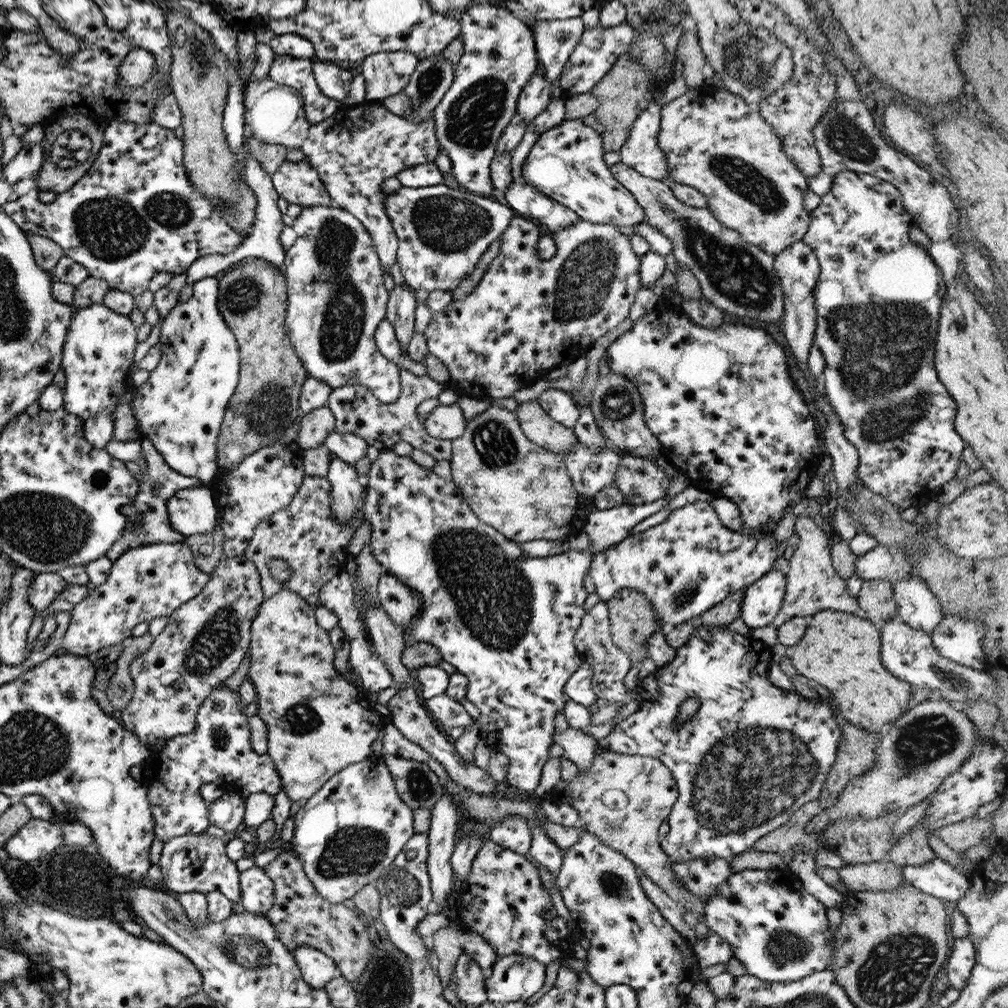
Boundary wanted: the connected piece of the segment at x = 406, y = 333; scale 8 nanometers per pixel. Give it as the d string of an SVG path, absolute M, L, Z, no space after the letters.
M395 285L388 292L385 320L394 328L394 334L401 347L407 353L407 341L414 330L414 310L416 302L413 289L409 285Z

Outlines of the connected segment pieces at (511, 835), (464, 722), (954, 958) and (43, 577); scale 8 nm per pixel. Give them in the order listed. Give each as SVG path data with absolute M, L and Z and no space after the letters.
M503 815L499 821L495 821L489 828L489 841L501 845L517 854L528 854L531 845L531 834L528 828L529 822L521 815Z
M444 692L428 698L423 704L428 716L435 722L439 722L446 732L451 728L463 729L475 721L459 701L449 698Z
M967 936L954 939L951 953L943 966L949 987L961 991L961 988L965 987L974 964L975 950L971 940Z
M56 573L34 574L33 581L27 590L29 605L37 611L43 611L51 603L51 600L55 600L63 592L65 584L66 582Z

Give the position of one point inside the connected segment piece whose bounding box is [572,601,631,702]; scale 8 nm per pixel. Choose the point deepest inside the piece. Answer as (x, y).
(591, 640)

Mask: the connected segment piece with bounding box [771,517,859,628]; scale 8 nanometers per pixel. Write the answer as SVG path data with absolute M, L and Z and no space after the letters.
M801 518L795 525L799 544L793 548L791 558L787 560L789 568L785 574L785 594L781 607L776 612L771 625L777 628L793 617L810 618L819 610L839 611L854 614L859 608L856 596L852 596L847 591L845 581L833 571L830 560L830 549L827 546L825 532L826 526L818 527L811 518Z

